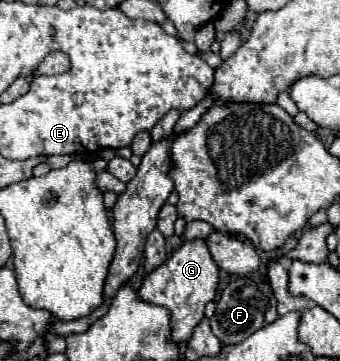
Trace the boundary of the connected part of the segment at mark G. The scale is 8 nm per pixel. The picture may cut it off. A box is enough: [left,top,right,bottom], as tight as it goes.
[137,240,219,344]

